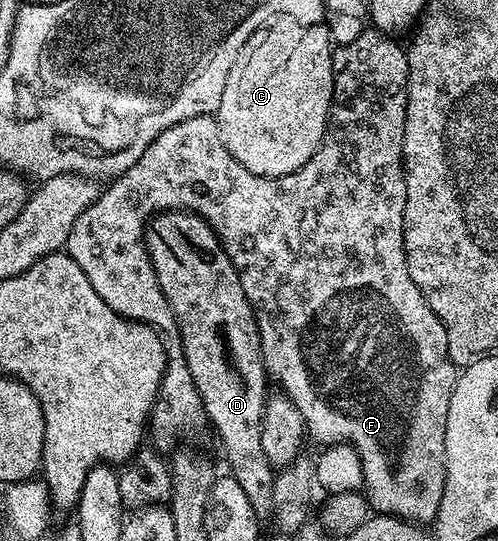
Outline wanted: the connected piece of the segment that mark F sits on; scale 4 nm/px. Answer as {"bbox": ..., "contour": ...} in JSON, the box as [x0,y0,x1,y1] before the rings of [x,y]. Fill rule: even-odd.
{"bbox":[64,27,459,523],"contour":[[[367,27],[358,38],[347,45],[339,45],[333,50],[334,61],[334,100],[330,107],[329,125],[326,127],[326,136],[322,145],[314,155],[299,170],[292,171],[283,177],[261,177],[248,171],[247,167],[242,166],[232,151],[228,149],[225,139],[222,137],[221,127],[213,116],[193,117],[184,119],[168,131],[164,131],[122,173],[118,174],[109,182],[110,187],[99,194],[92,204],[87,207],[80,219],[72,227],[64,246],[65,252],[69,253],[70,258],[88,275],[88,283],[112,307],[115,313],[120,313],[125,317],[132,319],[132,309],[134,305],[140,305],[140,297],[148,297],[150,291],[150,277],[148,277],[148,267],[146,265],[134,265],[134,253],[114,253],[114,249],[108,243],[108,231],[106,231],[106,215],[112,205],[116,205],[116,197],[122,197],[120,201],[126,201],[126,195],[134,195],[134,199],[140,197],[136,189],[156,189],[154,181],[168,183],[164,187],[170,187],[174,179],[166,175],[184,175],[190,183],[212,183],[212,191],[230,193],[230,201],[240,199],[242,207],[230,207],[232,211],[238,209],[238,213],[250,213],[250,225],[268,225],[272,231],[272,241],[274,241],[274,329],[264,329],[264,335],[260,335],[262,344],[262,362],[266,368],[267,378],[271,382],[278,381],[279,390],[284,391],[284,396],[292,399],[304,415],[306,432],[311,438],[322,441],[323,446],[341,445],[343,443],[350,445],[360,455],[362,466],[364,467],[364,496],[370,503],[371,510],[388,517],[398,517],[401,521],[413,521],[415,523],[433,522],[435,515],[440,507],[440,499],[444,495],[444,483],[446,482],[446,444],[444,435],[446,434],[446,424],[448,423],[448,403],[452,403],[452,391],[457,385],[459,370],[454,370],[456,365],[455,358],[450,356],[448,347],[448,335],[444,323],[432,311],[432,307],[427,303],[425,295],[412,283],[412,275],[408,275],[408,259],[404,251],[404,203],[406,202],[406,170],[402,168],[402,148],[404,147],[404,123],[406,122],[406,88],[410,86],[410,72],[408,71],[408,59],[406,58],[406,49],[398,46],[393,36],[382,32],[381,29]],[[122,189],[128,189],[124,195],[120,193]]]}

